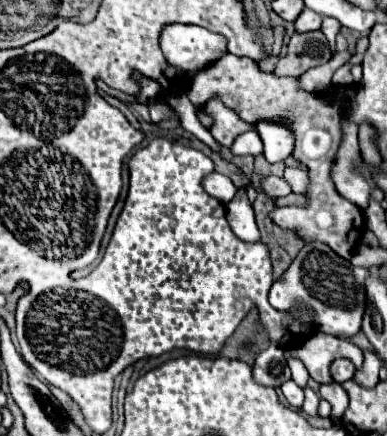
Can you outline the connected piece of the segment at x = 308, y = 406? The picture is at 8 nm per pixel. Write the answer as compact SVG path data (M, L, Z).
M305 386L305 402L303 402L303 408L301 408L301 410L303 410L307 416L319 418L317 408L319 408L319 396L317 396L309 386Z

